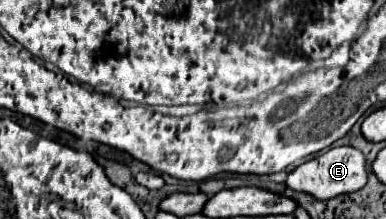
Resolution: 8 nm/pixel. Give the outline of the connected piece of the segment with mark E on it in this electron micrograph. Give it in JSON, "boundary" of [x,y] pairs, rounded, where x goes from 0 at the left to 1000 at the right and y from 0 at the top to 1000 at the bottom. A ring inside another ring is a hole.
{"boundary":[[[863,671],[847,699],[806,726],[806,735],[790,735],[744,808],[749,863],[801,881],[816,909],[863,909],[873,890],[915,881],[915,872],[930,872],[940,854],[940,836],[951,836],[946,717],[935,689],[925,689],[915,671]]]}

